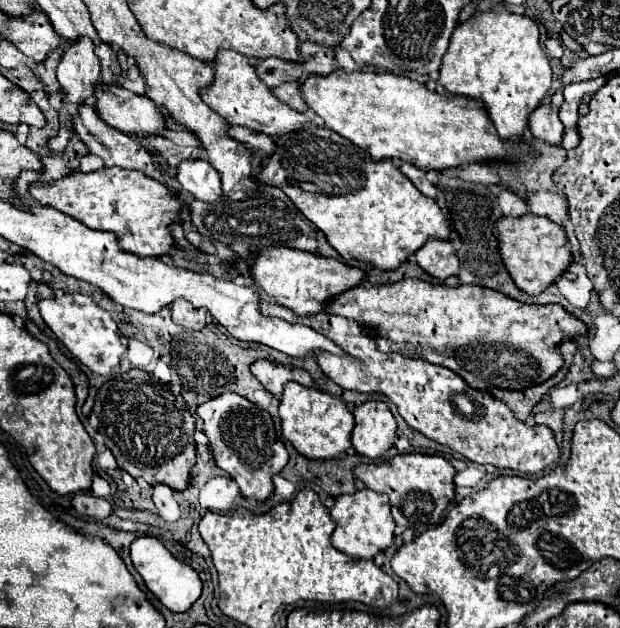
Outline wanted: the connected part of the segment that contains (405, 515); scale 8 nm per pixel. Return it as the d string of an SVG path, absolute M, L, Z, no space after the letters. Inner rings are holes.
M396 455L386 463L360 463L352 469L354 477L376 493L386 493L392 505L392 517L396 525L408 527L416 533L424 533L442 521L442 513L454 499L454 475L456 469L444 457L434 455Z

